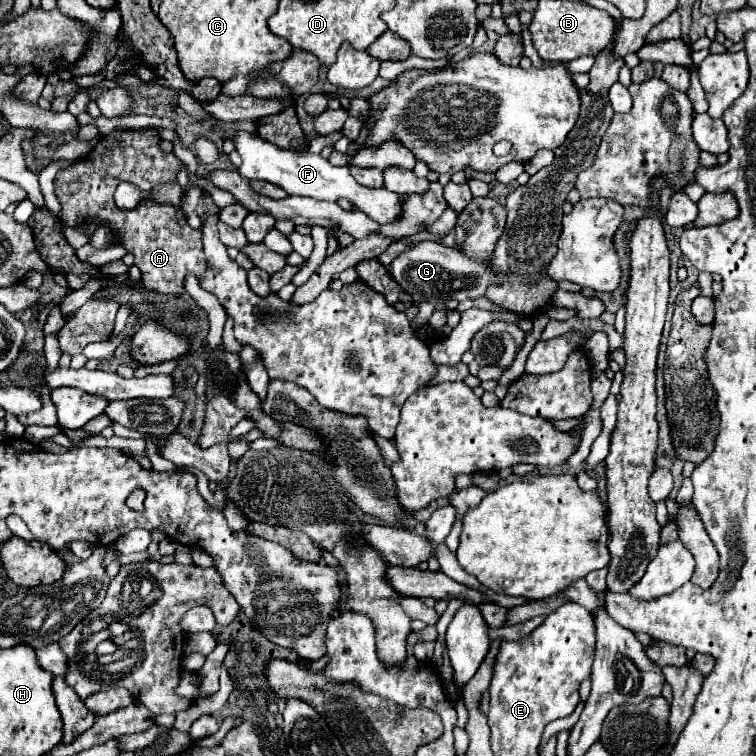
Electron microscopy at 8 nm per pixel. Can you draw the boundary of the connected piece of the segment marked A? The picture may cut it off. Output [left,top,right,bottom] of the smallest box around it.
[55,130,207,294]

